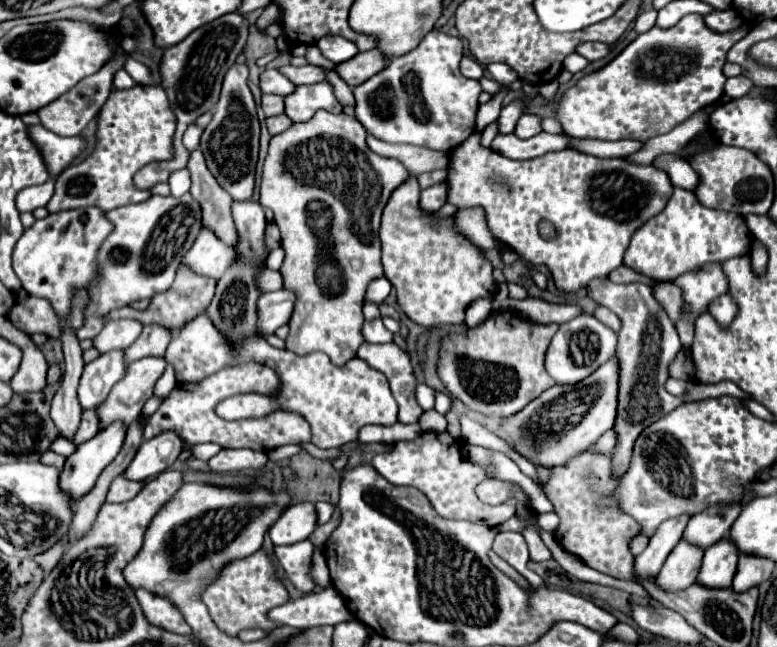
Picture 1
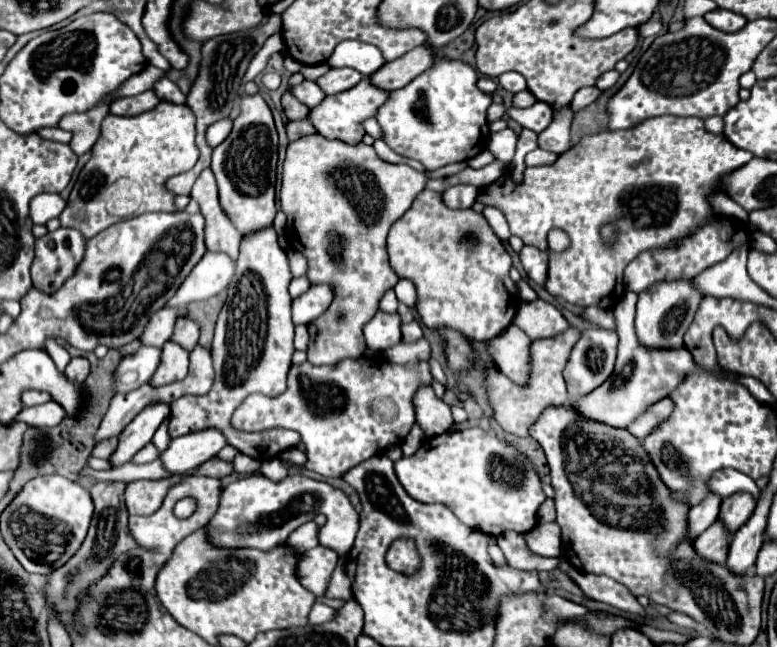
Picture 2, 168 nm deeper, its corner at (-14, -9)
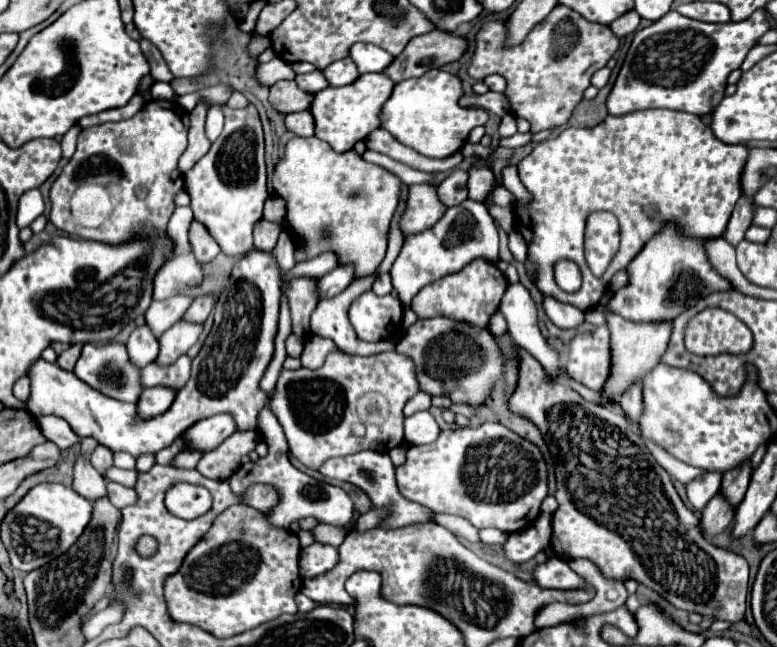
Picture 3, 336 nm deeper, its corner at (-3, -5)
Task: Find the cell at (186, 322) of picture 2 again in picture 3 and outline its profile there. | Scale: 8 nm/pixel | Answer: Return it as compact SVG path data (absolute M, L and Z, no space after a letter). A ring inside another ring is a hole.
M211 295L193 299L193 303L187 309L187 315L183 315L183 319L191 321L191 323L203 323L207 319L207 315L211 313L211 309L213 309L213 301L215 301L215 297L211 297Z

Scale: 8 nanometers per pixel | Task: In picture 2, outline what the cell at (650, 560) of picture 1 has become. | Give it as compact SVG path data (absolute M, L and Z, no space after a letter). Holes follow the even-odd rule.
M708 493L698 505L694 505L690 509L690 537L696 539L704 529L708 529L716 519L718 519L718 513L720 513L720 503L722 503L722 497L716 495L716 493Z

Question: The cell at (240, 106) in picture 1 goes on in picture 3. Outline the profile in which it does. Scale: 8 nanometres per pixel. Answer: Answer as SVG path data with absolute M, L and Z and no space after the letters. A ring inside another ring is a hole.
M247 105L253 109L229 109L225 107L225 127L223 135L211 145L209 153L197 161L197 165L185 175L191 195L191 209L197 221L201 221L215 241L221 245L225 255L243 255L253 249L253 227L263 219L263 205L267 201L267 173L265 173L265 139L263 127L259 121L259 113L255 105Z

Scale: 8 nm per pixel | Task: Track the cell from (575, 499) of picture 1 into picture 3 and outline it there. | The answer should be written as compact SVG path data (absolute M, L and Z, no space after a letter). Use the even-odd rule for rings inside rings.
M517 347L517 359L519 359L519 379L517 379L517 387L509 399L509 411L513 415L519 415L527 421L531 421L543 435L547 447L549 447L549 453L553 457L553 465L555 465L555 481L557 481L557 489L555 489L555 499L559 503L557 511L553 513L553 539L551 539L551 551L561 557L561 559L591 559L591 563L597 565L597 569L601 571L603 577L609 577L611 581L627 581L627 579L635 579L637 583L643 583L645 587L653 589L655 593L659 593L665 601L669 601L673 607L677 609L685 609L689 613L699 613L703 617L711 617L715 621L729 621L729 623L737 623L743 619L745 615L745 599L747 599L747 589L749 589L749 565L747 561L737 555L737 553L731 553L727 549L721 549L721 547L715 547L713 543L709 543L701 531L699 531L699 519L697 515L687 509L687 505L681 501L681 497L677 495L673 483L671 483L671 477L669 473L655 461L655 457L651 455L651 451L647 449L645 441L639 437L637 429L619 413L613 413L611 409L607 407L599 407L591 401L585 401L577 391L573 391L571 387L567 385L561 385L561 383L553 383L547 379L541 363L523 347Z

